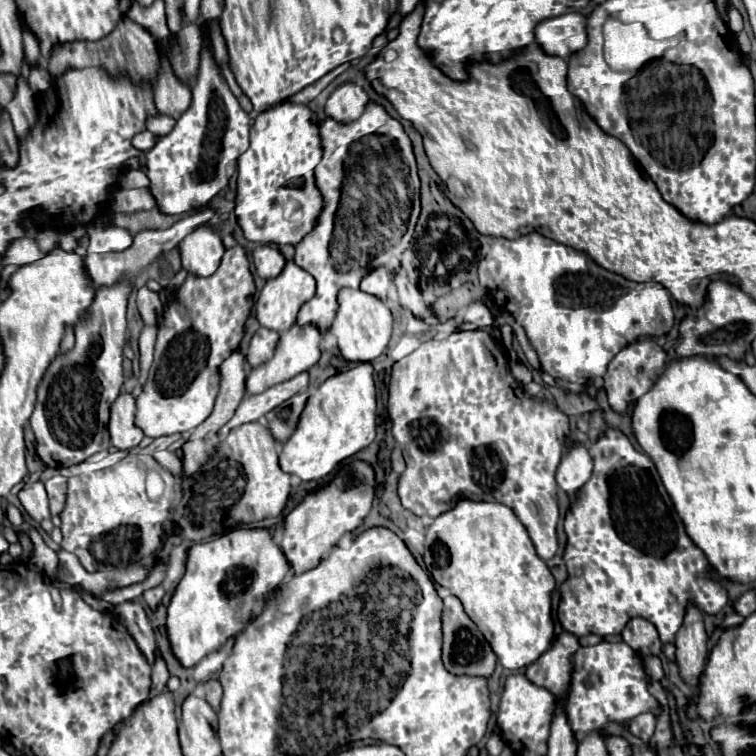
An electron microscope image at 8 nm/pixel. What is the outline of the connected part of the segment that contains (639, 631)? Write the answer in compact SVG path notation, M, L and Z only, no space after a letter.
M633 618L631 622L627 622L621 636L635 652L642 656L658 656L662 651L663 645L659 640L659 632L645 618Z

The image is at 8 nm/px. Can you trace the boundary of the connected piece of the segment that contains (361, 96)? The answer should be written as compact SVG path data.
M343 82L329 96L325 104L325 114L339 122L353 122L363 114L367 102L369 96L361 86L357 86L355 82Z

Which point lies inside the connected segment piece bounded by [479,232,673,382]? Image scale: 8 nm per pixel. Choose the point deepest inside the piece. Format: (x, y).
(577, 315)

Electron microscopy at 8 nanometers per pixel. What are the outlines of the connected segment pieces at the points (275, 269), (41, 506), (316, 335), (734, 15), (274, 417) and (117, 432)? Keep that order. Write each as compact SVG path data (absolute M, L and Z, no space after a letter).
M267 244L265 246L257 246L253 250L253 262L255 262L257 274L263 280L279 276L281 270L283 270L283 266L287 264L287 260L279 252L279 248L273 248L273 246L267 246Z
M27 482L21 490L19 490L19 500L25 508L25 512L41 522L45 518L49 518L49 504L47 504L47 494L45 494L45 486L43 482Z
M295 324L295 326L291 326L285 334L281 334L273 358L269 362L265 362L263 366L257 366L255 370L249 372L249 376L247 376L247 394L259 394L259 392L279 384L279 382L285 382L285 380L309 370L311 366L315 366L319 362L321 354L323 354L321 344L323 344L323 332L317 326L313 326L313 324L305 324L305 326Z
M729 7L728 18L728 26L733 33L737 33L743 30L744 26L742 25L742 16L737 9L735 9L734 7Z
M299 392L299 394L291 396L281 406L277 406L275 410L271 410L267 414L269 430L271 430L271 434L273 434L275 440L285 442L295 432L295 426L299 422L299 416L301 416L301 412L305 408L307 398L309 398L307 392Z
M121 394L111 408L109 422L111 444L117 450L129 450L141 444L145 434L135 426L133 418L135 418L135 398L131 394Z

